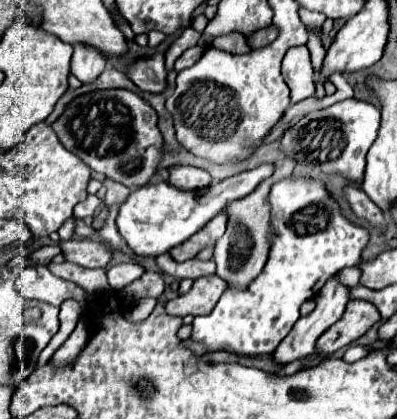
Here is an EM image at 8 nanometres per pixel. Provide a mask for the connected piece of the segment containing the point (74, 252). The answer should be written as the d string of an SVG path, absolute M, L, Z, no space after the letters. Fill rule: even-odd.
M75 216L67 218L63 222L63 226L57 230L61 236L61 250L67 258L67 262L75 262L83 268L103 268L109 258L111 252L103 242L93 242L93 240L75 240Z

